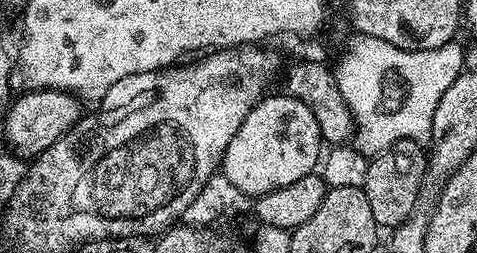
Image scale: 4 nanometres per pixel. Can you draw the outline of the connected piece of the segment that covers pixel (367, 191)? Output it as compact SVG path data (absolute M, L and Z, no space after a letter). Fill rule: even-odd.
M398 140L384 152L370 157L362 189L365 198L369 198L369 206L373 210L373 218L379 223L380 229L394 230L411 219L415 212L415 203L419 201L419 191L423 185L423 176L427 173L428 153L418 140Z

